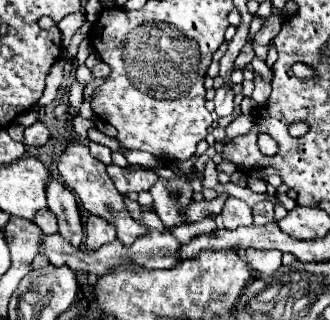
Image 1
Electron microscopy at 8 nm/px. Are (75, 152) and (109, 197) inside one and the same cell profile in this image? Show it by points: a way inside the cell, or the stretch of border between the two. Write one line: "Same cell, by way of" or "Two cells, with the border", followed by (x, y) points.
Same cell, by way of (84, 157)

